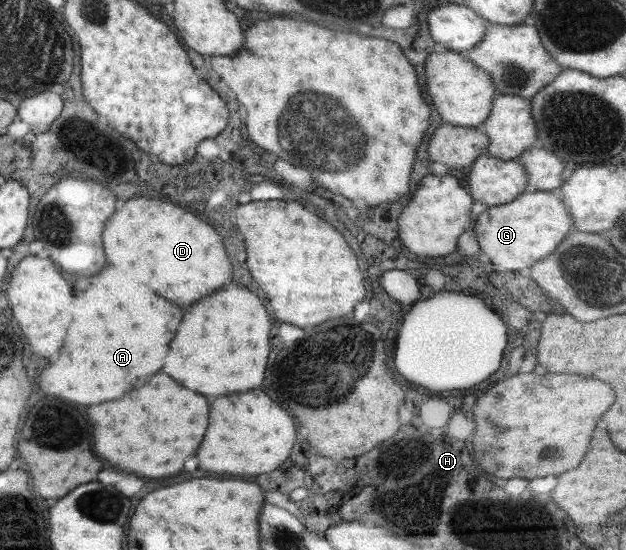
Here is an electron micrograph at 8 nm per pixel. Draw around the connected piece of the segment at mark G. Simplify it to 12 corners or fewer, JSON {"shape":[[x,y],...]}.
{"shape":[[555,191],[522,192],[474,221],[490,263],[525,274],[572,228]]}

